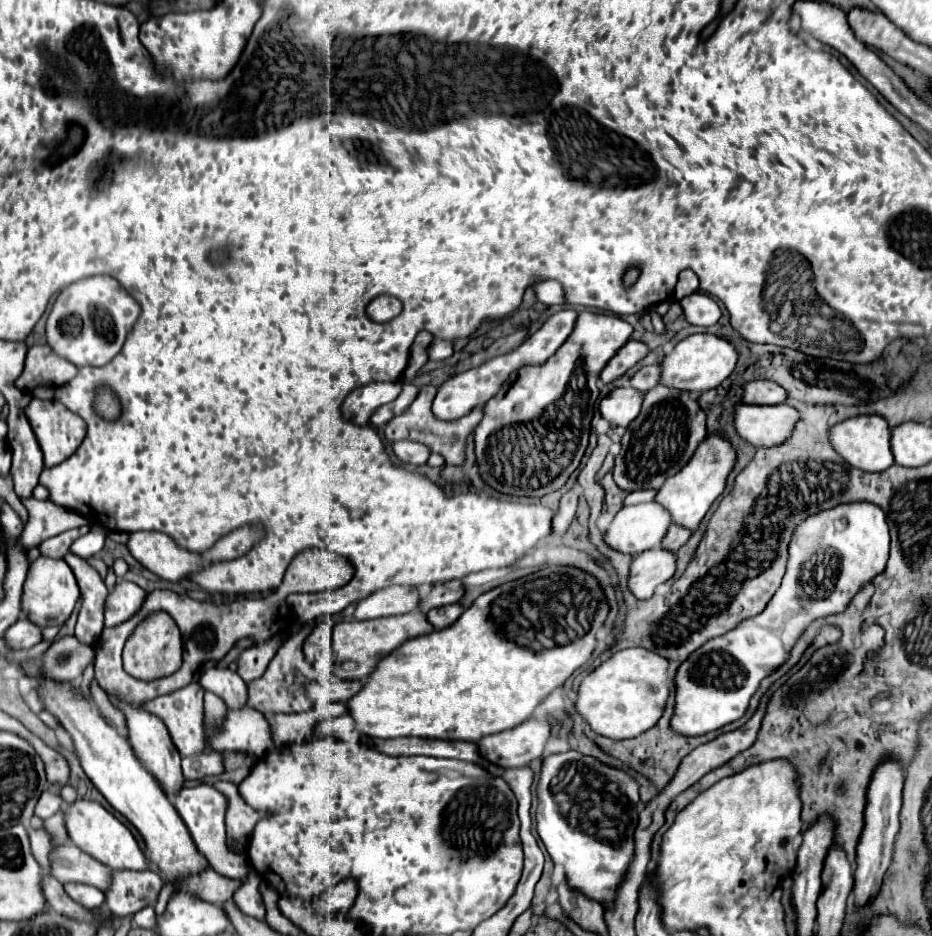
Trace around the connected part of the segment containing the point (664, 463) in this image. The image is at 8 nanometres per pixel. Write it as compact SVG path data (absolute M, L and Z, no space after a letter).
M657 385L645 395L639 417L629 425L623 437L623 451L615 457L615 483L627 491L647 489L651 483L665 483L667 467L683 467L705 435L705 411L699 407L697 399L693 399L691 393Z

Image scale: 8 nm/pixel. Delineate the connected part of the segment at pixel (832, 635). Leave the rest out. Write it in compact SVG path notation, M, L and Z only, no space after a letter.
M827 625L827 627L821 629L821 633L817 635L817 639L813 641L813 651L815 651L815 649L821 649L821 647L825 647L825 645L829 645L829 643L837 643L839 639L841 639L841 631L839 631L837 627Z

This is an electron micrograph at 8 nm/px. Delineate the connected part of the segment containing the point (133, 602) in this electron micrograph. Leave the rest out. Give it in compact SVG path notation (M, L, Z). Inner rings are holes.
M119 579L105 599L105 627L127 621L143 605L143 599L145 591L139 585Z

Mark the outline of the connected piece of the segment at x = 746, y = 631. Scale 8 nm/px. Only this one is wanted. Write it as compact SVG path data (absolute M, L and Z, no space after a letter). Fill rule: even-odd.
M873 503L837 505L835 509L805 519L797 527L789 543L789 563L781 587L771 597L771 601L761 611L761 615L749 617L729 633L707 641L703 647L693 651L689 659L679 667L675 677L677 683L675 715L671 719L673 731L681 735L703 735L741 719L749 707L753 693L759 689L759 683L769 673L773 673L783 661L789 659L793 645L805 633L805 629L815 619L823 619L845 611L851 599L859 593L859 589L885 571L887 557L889 557L889 529L887 529L885 513Z

